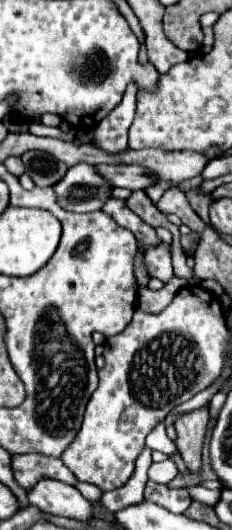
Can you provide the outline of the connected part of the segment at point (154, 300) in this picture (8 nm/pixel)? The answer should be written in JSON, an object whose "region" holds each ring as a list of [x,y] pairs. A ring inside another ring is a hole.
{"region":[[[172,277],[160,291],[152,291],[148,287],[138,291],[138,309],[144,313],[160,313],[166,309],[166,305],[170,305],[170,301],[174,299],[174,295],[178,293],[178,289],[182,289],[186,285],[184,279]]]}

